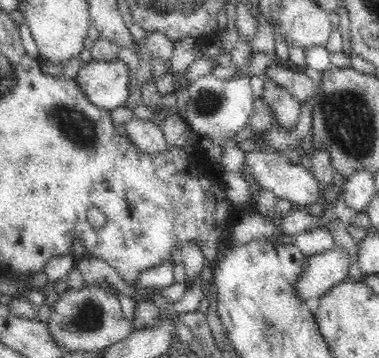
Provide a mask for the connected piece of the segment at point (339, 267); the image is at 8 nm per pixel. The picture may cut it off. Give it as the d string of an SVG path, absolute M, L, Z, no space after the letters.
M336 245L324 253L311 255L306 261L303 281L299 281L299 294L306 298L309 310L317 313L320 297L345 280L349 280L351 257Z

